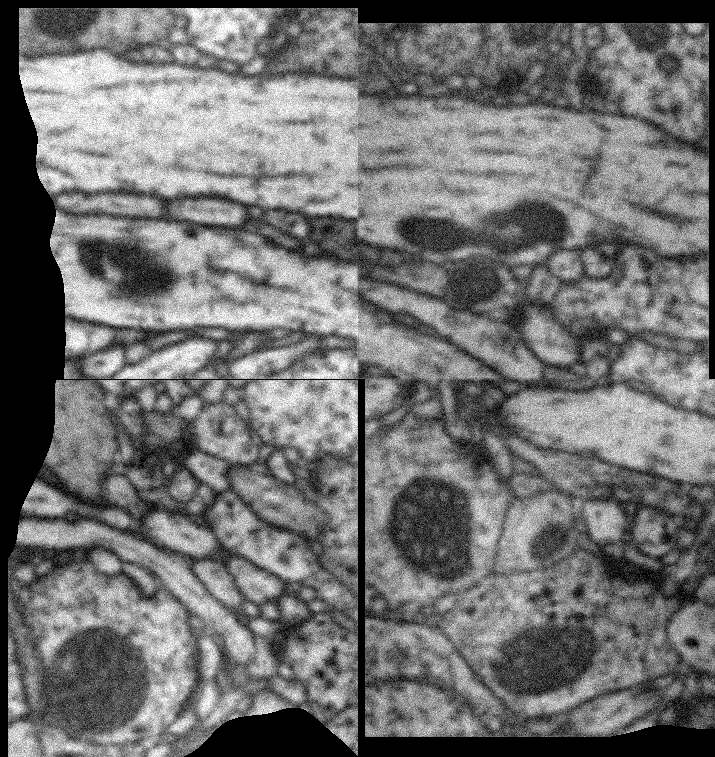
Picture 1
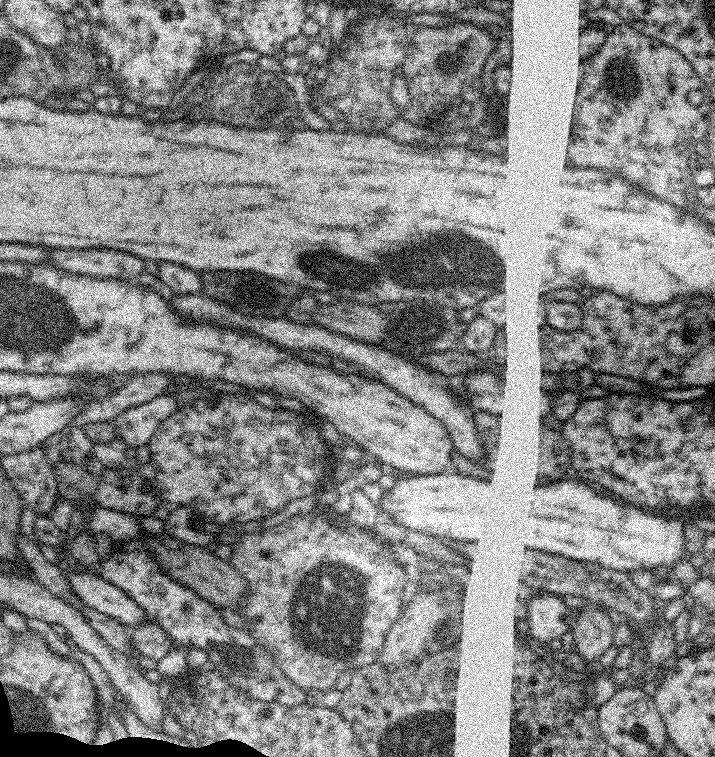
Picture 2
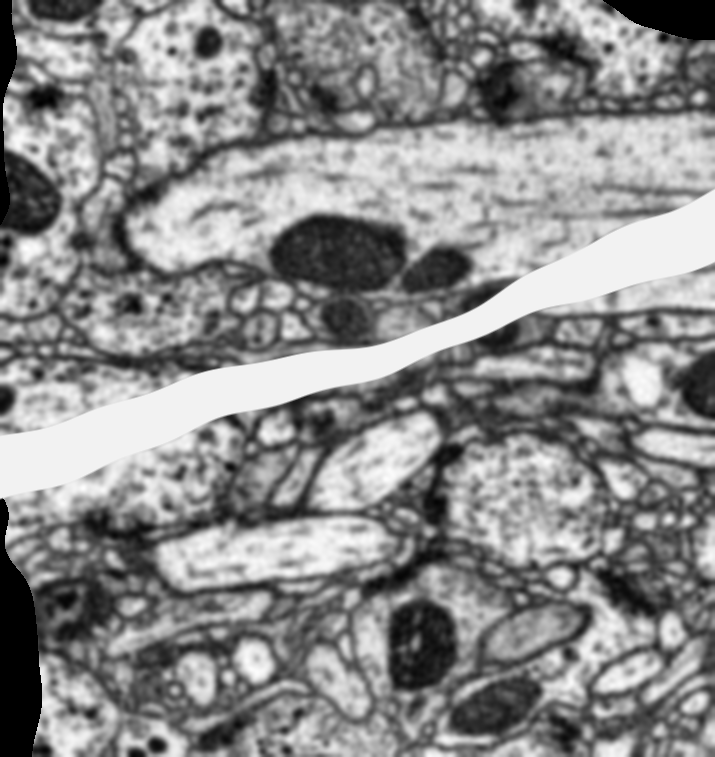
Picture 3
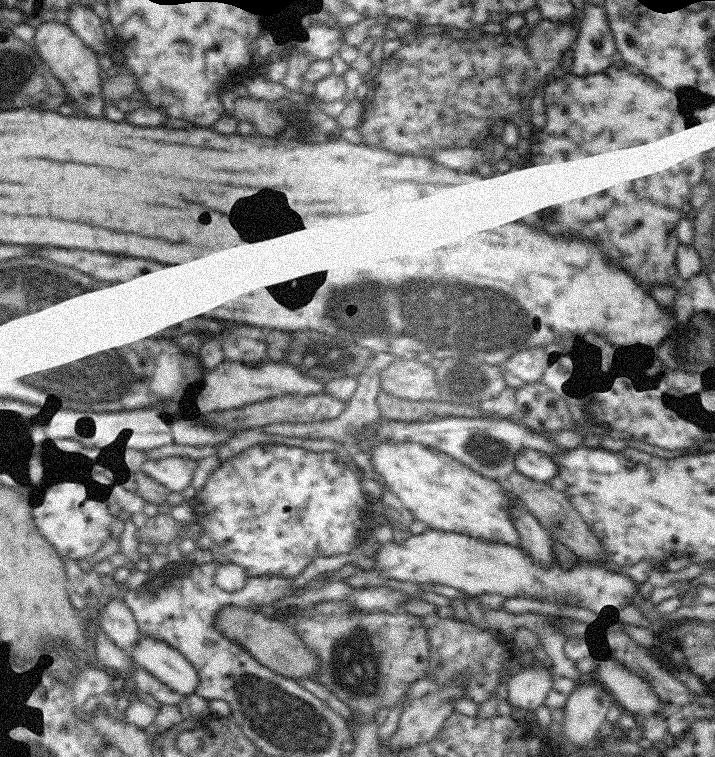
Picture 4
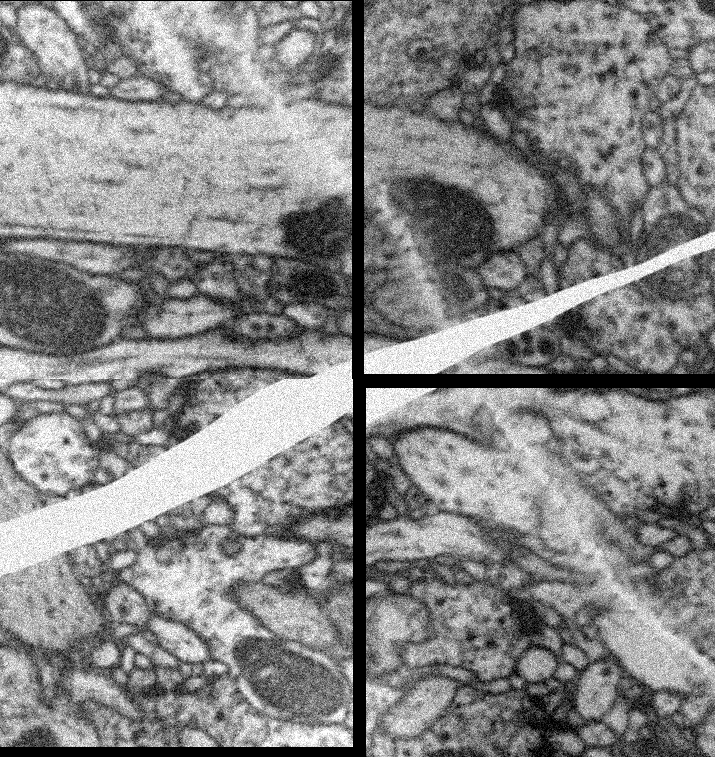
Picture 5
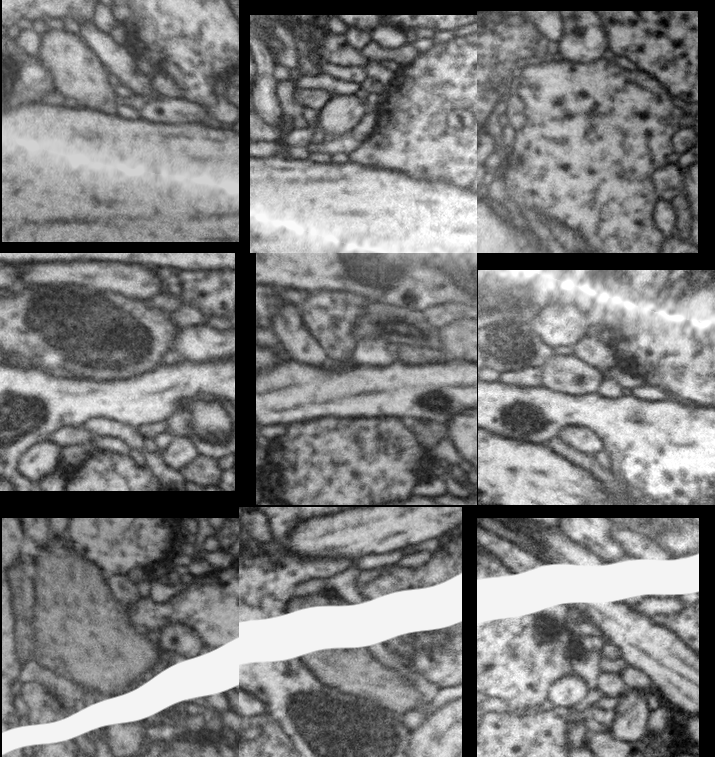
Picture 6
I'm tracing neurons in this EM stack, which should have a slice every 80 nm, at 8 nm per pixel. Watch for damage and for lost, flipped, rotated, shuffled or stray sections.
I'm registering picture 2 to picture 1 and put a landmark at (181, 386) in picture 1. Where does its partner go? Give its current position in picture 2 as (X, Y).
(81, 442)

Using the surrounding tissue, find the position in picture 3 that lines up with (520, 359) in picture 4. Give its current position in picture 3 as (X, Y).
(285, 285)

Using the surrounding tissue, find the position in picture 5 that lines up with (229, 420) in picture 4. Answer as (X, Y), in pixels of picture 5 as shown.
(201, 348)

